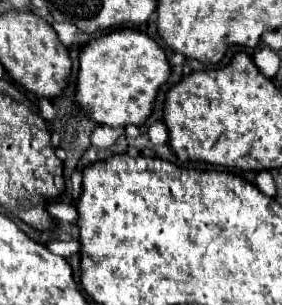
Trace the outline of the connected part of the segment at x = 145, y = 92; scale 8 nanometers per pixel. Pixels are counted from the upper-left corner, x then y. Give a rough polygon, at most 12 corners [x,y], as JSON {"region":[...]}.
{"region":[[153,38],[81,46],[75,98],[97,124],[139,126],[167,82]]}

